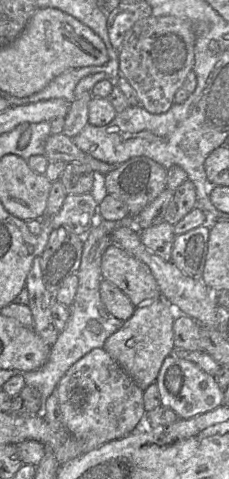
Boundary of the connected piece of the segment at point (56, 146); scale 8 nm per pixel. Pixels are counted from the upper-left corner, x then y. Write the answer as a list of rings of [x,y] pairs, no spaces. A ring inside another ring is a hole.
[[[64,133],[51,134],[47,138],[44,156],[48,161],[62,161],[67,164],[80,163],[87,165],[96,175],[102,176],[105,176],[117,166],[97,160],[83,152]]]

